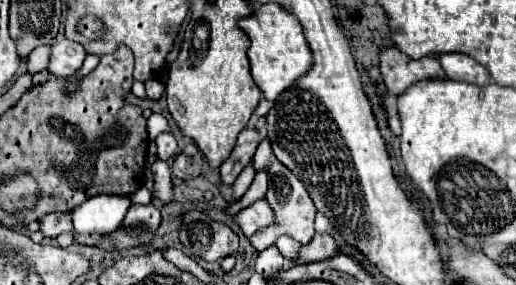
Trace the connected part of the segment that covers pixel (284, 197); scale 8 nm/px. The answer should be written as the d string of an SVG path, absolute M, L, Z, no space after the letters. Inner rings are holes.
M274 161L268 167L268 193L266 193L266 201L270 203L270 207L274 209L276 217L278 217L278 225L270 227L270 229L262 229L262 233L256 233L254 237L250 237L250 243L262 251L266 247L270 247L274 243L274 239L278 239L280 235L290 235L296 241L300 241L302 245L310 241L310 237L314 235L314 215L316 215L316 207L310 201L310 195L306 191L306 187L302 185L302 181L286 167L280 165L280 161Z

